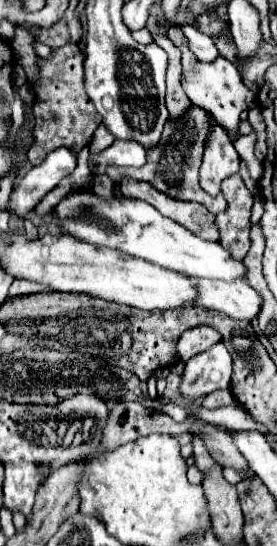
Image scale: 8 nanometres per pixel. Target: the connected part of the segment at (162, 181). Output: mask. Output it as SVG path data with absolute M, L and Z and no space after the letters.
M191 105L187 109L187 113L183 113L177 119L169 119L165 123L165 129L161 133L159 143L147 151L147 163L141 169L107 167L105 173L111 177L115 187L121 185L123 177L129 177L133 181L145 181L145 183L151 183L155 189L159 189L161 193L165 193L165 195L169 195L173 199L199 201L199 203L203 203L210 213L216 216L221 211L225 211L225 207L227 207L223 194L220 193L216 197L211 197L199 187L199 165L201 165L205 143L209 139L211 125L217 125L213 115L209 111L197 107L197 105Z

